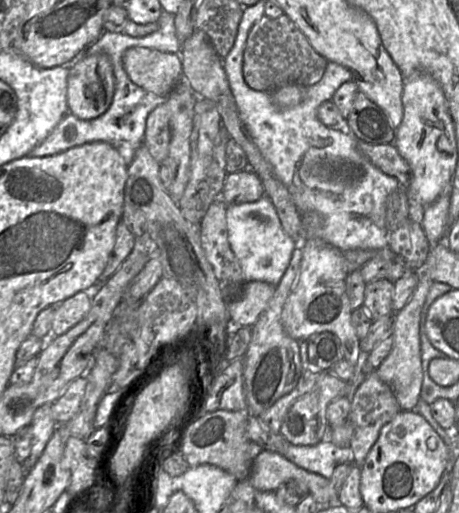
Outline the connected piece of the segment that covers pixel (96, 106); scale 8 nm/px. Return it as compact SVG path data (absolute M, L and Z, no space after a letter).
M86 56L74 65L67 78L69 112L82 120L95 119L110 107L115 94L115 77L109 56Z

